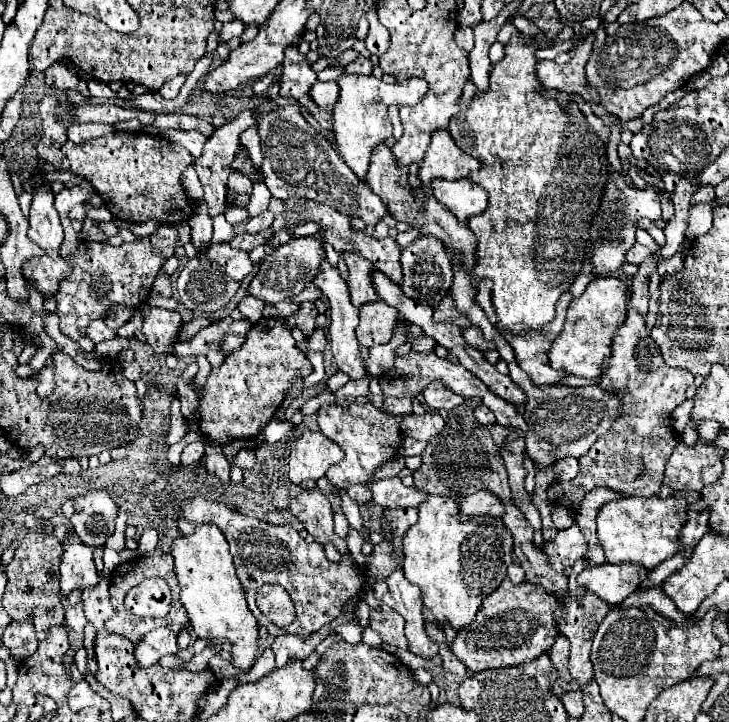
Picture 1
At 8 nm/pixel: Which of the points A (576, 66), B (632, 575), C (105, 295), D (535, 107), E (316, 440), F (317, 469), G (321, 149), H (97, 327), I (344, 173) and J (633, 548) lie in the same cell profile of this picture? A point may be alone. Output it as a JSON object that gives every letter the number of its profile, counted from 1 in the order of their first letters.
{"A":1,"B":2,"C":3,"D":4,"E":5,"F":5,"G":6,"H":7,"I":6,"J":8}

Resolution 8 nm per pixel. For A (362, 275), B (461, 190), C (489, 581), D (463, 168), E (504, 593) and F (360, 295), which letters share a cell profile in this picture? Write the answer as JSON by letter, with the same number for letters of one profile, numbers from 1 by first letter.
{"A":1,"B":2,"C":3,"D":4,"E":5,"F":1}

